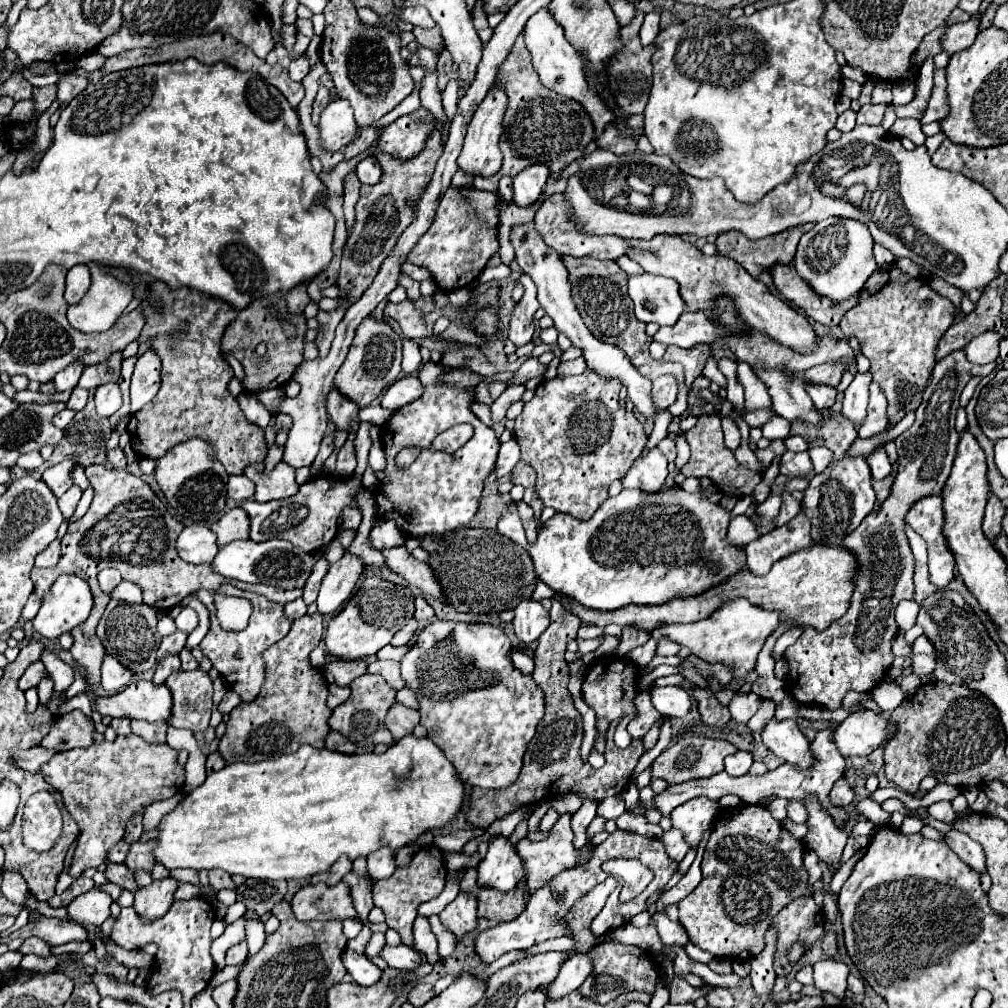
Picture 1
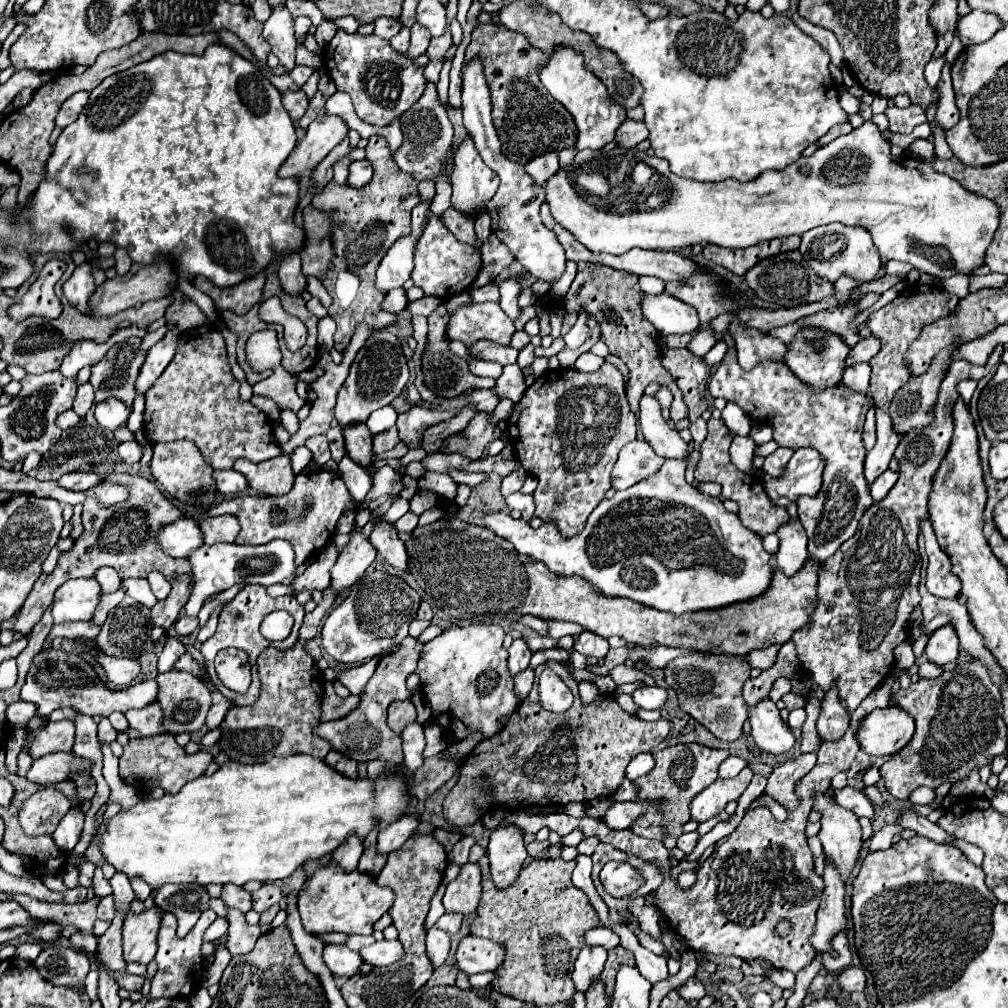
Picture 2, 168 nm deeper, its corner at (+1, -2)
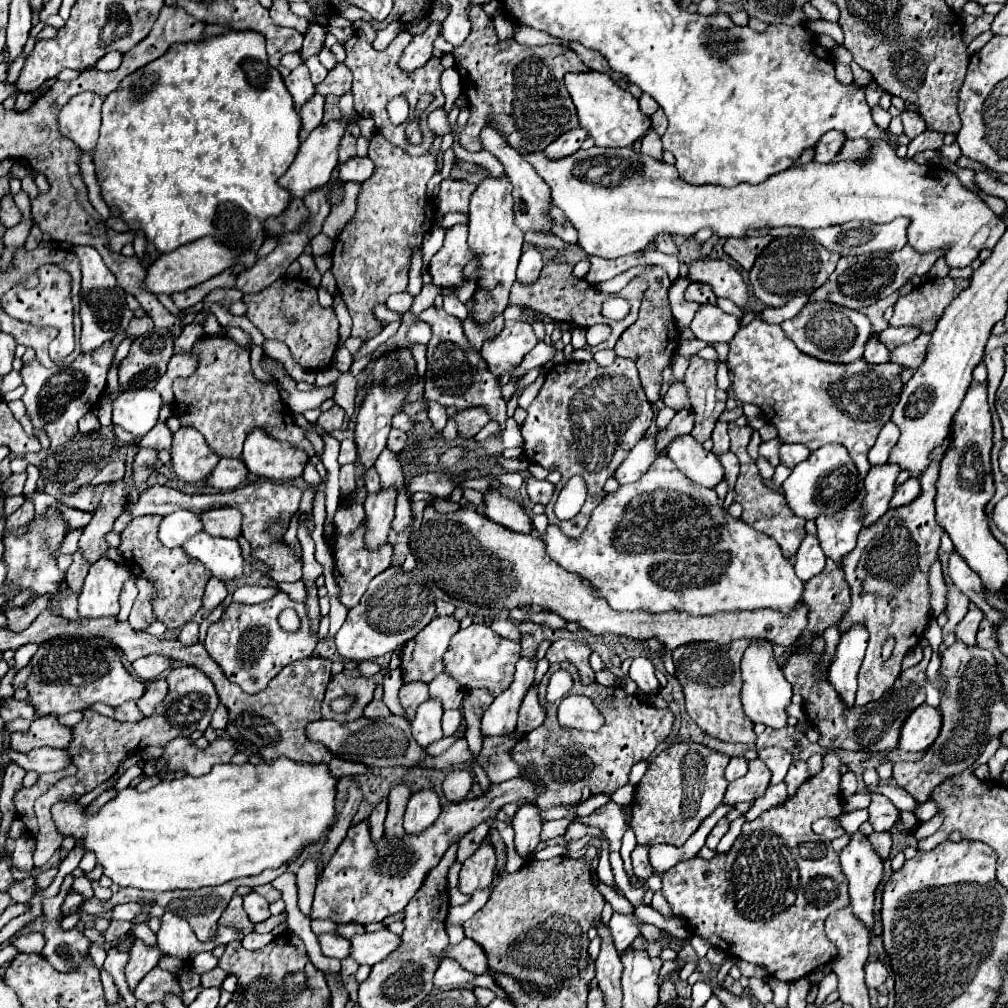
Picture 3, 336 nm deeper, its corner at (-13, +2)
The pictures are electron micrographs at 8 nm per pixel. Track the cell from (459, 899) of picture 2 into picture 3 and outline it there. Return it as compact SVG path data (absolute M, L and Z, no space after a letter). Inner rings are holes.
M482 842L482 846L468 858L468 862L462 864L460 870L460 892L472 894L474 890L486 890L494 882L494 868L496 868L496 856L492 844Z

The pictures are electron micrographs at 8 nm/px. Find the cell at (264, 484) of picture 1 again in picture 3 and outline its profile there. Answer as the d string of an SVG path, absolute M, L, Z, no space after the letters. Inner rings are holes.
M254 428L244 442L242 462L258 478L286 482L302 476L308 454L290 444L280 444L278 440L272 440L268 434L264 434L260 428Z

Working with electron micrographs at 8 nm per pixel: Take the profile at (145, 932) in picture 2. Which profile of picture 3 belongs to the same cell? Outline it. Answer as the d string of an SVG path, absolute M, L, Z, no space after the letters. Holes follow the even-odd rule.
M142 940L134 942L134 948L130 950L130 962L126 964L126 980L130 990L140 982L144 974L148 974L154 966L158 966L162 952L158 946L148 946Z

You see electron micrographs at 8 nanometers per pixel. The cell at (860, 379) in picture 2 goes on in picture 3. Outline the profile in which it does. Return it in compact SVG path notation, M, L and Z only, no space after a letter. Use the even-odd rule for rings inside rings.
M872 334L872 340L868 342L868 348L866 348L866 352L864 352L864 360L866 360L868 364L884 364L884 362L890 360L888 350L884 348L884 344L880 344L880 342L876 340L876 334Z

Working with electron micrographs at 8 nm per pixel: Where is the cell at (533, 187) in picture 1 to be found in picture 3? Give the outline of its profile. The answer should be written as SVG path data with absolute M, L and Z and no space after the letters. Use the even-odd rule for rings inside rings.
M576 128L576 130L572 130L572 132L560 136L560 140L554 140L554 142L544 150L544 154L546 154L546 158L550 158L550 160L566 158L566 156L574 154L574 152L580 148L580 144L584 142L586 136L588 136L588 134L584 132L584 128Z

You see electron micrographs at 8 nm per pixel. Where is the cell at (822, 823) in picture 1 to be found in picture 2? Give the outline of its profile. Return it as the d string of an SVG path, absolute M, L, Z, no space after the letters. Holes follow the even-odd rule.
M826 864L822 878L824 878L826 888L824 888L820 908L816 912L816 926L810 936L810 944L818 952L830 952L832 956L836 956L836 952L832 950L832 940L838 932L846 930L846 914L844 914L846 890L844 890L838 870L832 864Z

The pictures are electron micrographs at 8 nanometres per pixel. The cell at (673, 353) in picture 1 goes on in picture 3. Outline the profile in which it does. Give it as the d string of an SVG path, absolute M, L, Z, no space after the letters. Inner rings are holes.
M690 356L690 366L684 376L692 410L696 414L692 436L698 442L704 442L710 438L718 416L726 408L728 394L724 390L720 392L716 386L716 368L718 368L716 362L704 360L700 356Z

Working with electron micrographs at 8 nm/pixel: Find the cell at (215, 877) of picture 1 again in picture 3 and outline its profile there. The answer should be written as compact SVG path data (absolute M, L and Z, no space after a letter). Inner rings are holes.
M250 890L244 896L244 910L252 922L264 922L270 916L268 900L264 900L256 890Z

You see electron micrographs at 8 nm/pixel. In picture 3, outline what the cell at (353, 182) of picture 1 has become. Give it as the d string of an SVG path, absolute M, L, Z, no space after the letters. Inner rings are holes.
M348 130L346 136L340 142L340 162L346 162L346 160L350 160L354 156L356 156L356 138Z

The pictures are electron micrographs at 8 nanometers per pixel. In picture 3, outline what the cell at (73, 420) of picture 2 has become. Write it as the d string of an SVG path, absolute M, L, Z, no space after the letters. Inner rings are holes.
M88 412L86 416L80 418L80 432L92 432L100 428L100 422L98 422L98 416L94 412Z

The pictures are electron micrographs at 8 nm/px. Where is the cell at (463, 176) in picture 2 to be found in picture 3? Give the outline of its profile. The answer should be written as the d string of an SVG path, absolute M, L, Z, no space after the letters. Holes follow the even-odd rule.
M486 176L478 188L470 196L470 210L468 210L468 244L476 254L482 256L480 272L478 272L478 288L474 294L474 318L478 322L488 322L494 314L504 312L508 304L510 288L516 280L518 260L522 256L524 232L520 232L512 224L512 184L508 176Z

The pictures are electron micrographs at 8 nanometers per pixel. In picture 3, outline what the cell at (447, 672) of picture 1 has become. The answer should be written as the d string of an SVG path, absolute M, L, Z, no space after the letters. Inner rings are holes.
M470 624L464 630L458 630L444 654L444 674L452 676L464 690L486 688L494 698L500 696L512 682L516 660L520 658L520 642L506 640L498 636L488 624Z

